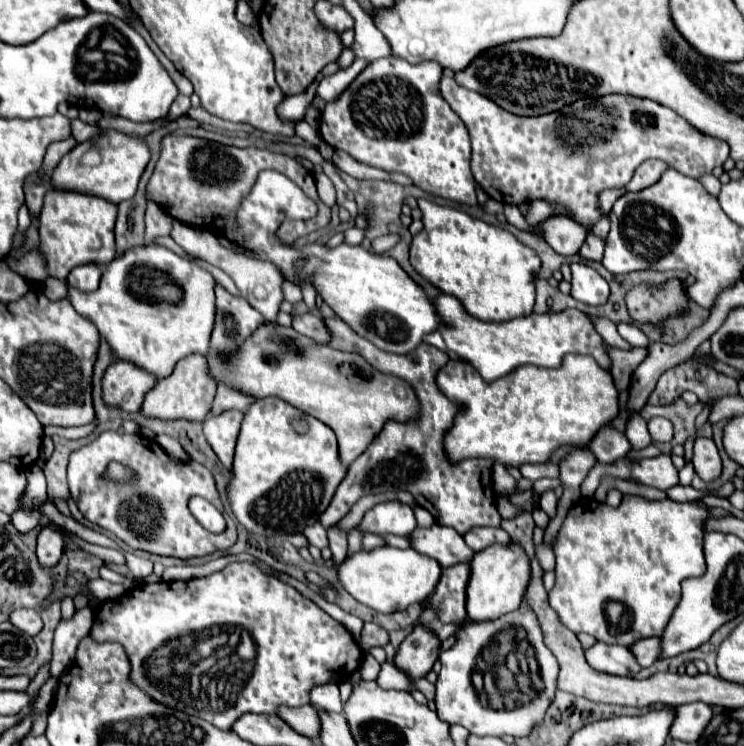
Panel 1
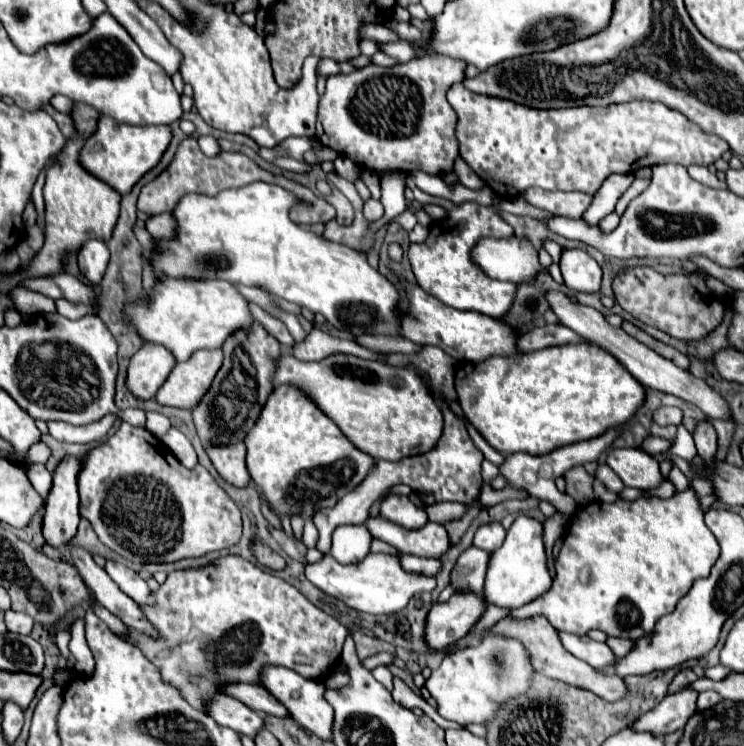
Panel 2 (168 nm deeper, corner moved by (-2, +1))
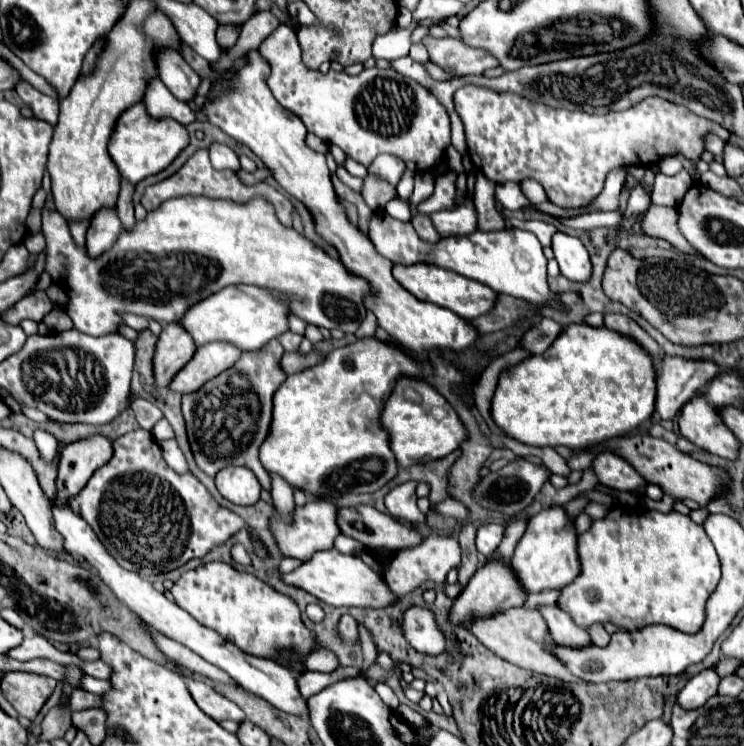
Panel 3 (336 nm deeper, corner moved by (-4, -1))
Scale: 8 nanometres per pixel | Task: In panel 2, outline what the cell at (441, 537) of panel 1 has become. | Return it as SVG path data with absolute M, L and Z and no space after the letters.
M376 516L368 518L366 526L374 538L392 544L402 554L420 556L420 558L440 558L452 548L448 530L436 522L428 522L418 530L408 530Z

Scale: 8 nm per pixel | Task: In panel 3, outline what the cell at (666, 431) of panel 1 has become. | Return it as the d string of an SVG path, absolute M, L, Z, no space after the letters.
M664 356L658 370L656 412L662 420L672 420L678 410L718 374L714 360L688 360Z

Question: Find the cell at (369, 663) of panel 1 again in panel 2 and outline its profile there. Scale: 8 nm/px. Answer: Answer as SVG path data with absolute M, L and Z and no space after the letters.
M378 666L378 668L372 670L372 674L374 674L374 678L376 678L378 682L382 682L388 690L392 690L392 672L388 670L388 666Z

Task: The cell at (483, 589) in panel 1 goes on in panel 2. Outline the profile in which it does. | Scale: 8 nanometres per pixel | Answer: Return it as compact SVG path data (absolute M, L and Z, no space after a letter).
M518 516L512 528L506 532L504 544L498 550L494 550L490 556L482 598L486 604L512 610L524 606L530 600L536 600L538 596L548 592L550 586L552 586L552 578L546 568L542 524L528 516Z

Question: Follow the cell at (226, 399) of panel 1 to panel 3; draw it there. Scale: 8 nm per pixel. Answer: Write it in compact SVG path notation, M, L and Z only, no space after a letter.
M272 340L258 352L244 352L230 370L212 378L200 390L182 396L188 442L196 466L206 476L214 478L222 468L228 466L244 466L256 474L264 490L270 490L270 476L258 460L258 448L270 434L272 396L286 380L286 374L280 368L282 354L282 344Z

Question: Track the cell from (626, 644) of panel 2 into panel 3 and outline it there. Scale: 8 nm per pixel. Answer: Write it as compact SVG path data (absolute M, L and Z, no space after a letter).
M592 624L586 632L590 634L592 644L596 644L596 646L606 646L610 642L610 634L604 630L602 624Z

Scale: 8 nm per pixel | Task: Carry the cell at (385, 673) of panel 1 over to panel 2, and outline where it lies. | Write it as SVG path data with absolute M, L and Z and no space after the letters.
M394 676L392 696L394 696L394 700L396 700L398 704L406 706L406 708L420 708L425 715L432 718L432 720L444 730L455 727L462 728L458 723L442 718L435 707L429 705L424 698L417 696L414 690L410 690L405 682L396 676Z

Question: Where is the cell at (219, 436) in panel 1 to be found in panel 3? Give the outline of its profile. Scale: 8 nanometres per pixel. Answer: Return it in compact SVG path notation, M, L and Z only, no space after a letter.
M234 468L220 470L216 474L216 488L218 492L236 506L252 506L260 500L260 482L248 468Z

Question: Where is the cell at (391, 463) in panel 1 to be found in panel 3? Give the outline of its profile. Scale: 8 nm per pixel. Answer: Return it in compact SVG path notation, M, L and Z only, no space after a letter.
M316 500L316 502L308 502L304 506L296 506L294 512L292 512L292 522L290 524L286 524L280 518L280 514L274 512L272 518L270 518L270 532L272 532L272 538L274 538L280 554L286 556L286 558L298 558L298 560L304 562L316 550L332 548L334 538L338 536L336 514L338 514L338 508L332 506L330 502L324 502L324 500Z

